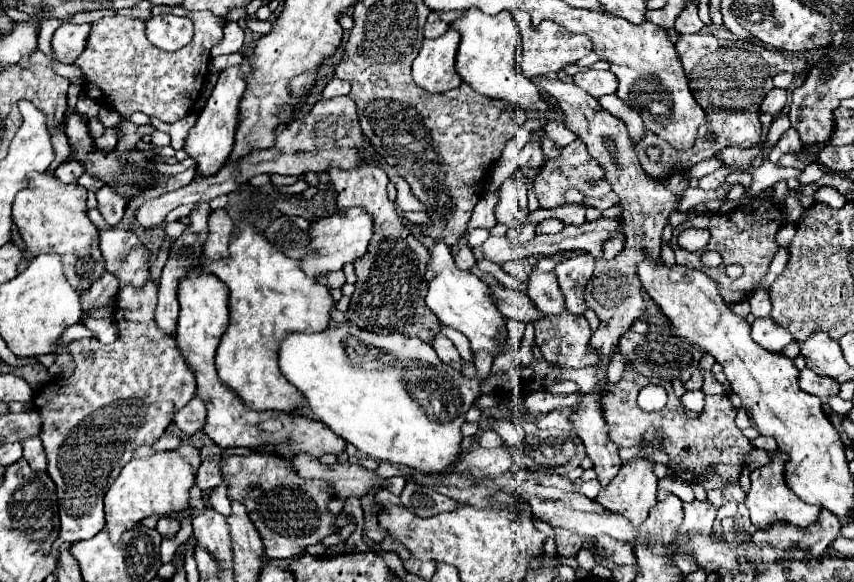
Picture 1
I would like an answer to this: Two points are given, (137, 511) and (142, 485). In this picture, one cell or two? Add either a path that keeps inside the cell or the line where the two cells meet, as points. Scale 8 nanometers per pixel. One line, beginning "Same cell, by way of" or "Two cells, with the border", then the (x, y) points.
Same cell, by way of (136, 498)

